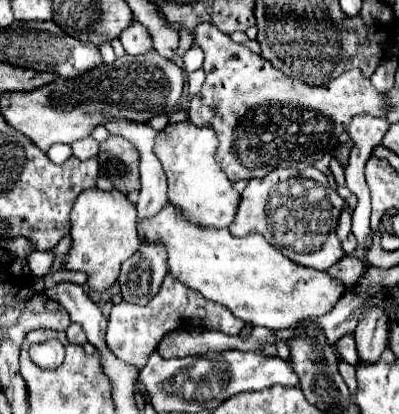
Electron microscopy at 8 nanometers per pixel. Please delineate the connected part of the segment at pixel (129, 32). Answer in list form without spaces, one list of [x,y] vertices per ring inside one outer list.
[[[133,23],[129,29],[125,29],[125,33],[121,33],[121,43],[129,55],[143,55],[153,49],[151,35],[141,23]]]

